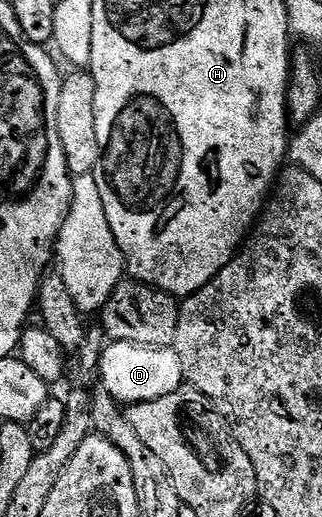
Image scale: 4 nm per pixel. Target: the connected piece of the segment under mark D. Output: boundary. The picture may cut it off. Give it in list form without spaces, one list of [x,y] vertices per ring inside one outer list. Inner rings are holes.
[[[111,342],[104,345],[101,364],[97,371],[102,380],[102,389],[109,392],[120,404],[134,404],[157,400],[161,396],[169,396],[169,392],[178,390],[185,379],[181,360],[174,349],[166,346],[142,346],[132,342]]]

